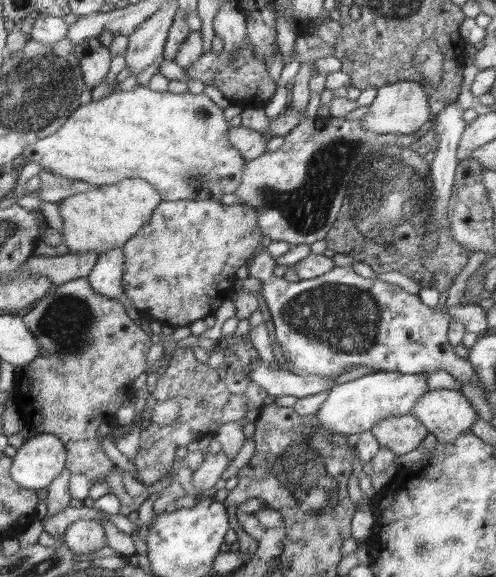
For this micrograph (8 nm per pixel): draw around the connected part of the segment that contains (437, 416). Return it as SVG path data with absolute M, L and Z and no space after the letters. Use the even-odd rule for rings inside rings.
M444 388L428 390L416 401L411 414L419 418L440 442L448 442L462 432L470 432L470 426L480 418L478 411L460 391Z

